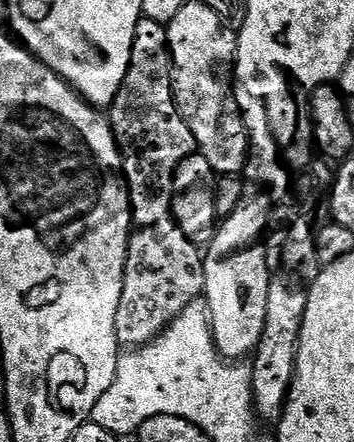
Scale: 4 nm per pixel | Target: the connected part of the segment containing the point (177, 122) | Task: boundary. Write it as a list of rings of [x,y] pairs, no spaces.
[[[146,17],[139,20],[133,33],[129,69],[125,73],[125,81],[121,81],[117,97],[111,102],[109,118],[115,144],[119,147],[119,156],[123,158],[123,178],[127,181],[127,192],[131,198],[131,236],[125,261],[121,301],[117,305],[115,335],[124,348],[134,349],[152,343],[193,300],[200,298],[205,281],[204,256],[200,248],[192,243],[185,233],[181,233],[173,213],[175,174],[181,161],[196,154],[197,148],[193,133],[175,103],[171,46],[164,24]]]

